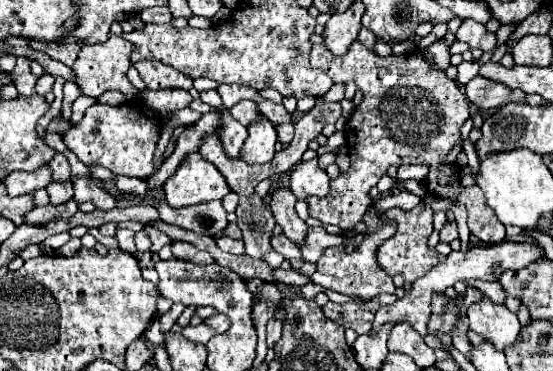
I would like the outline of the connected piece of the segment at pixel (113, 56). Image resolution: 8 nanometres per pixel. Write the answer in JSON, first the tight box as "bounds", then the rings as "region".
{"bounds":[73,35,139,99],"region":[[[109,35],[109,39],[105,43],[99,43],[99,45],[85,45],[79,51],[77,61],[73,63],[73,71],[77,75],[75,81],[81,87],[83,95],[99,97],[101,93],[105,93],[109,89],[115,89],[115,91],[121,91],[127,99],[135,99],[139,93],[131,85],[131,81],[127,79],[127,71],[131,67],[131,53],[133,53],[133,49],[135,49],[133,43],[129,43],[127,39],[117,37],[117,35]]]}

